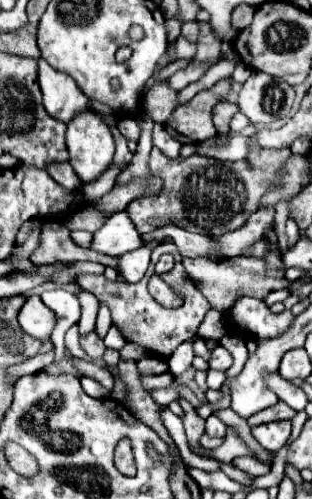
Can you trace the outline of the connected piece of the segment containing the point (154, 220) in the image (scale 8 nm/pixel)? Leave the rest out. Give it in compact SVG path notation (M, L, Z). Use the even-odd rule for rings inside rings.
M254 144L248 156L238 162L218 162L198 154L192 154L190 158L170 160L158 148L152 148L150 172L164 180L164 190L156 198L134 200L126 208L126 214L142 234L158 226L174 224L190 232L222 236L244 226L248 216L256 212L262 194L270 188L272 180L278 176L280 164L288 160L290 154L290 148L262 150L262 146Z

